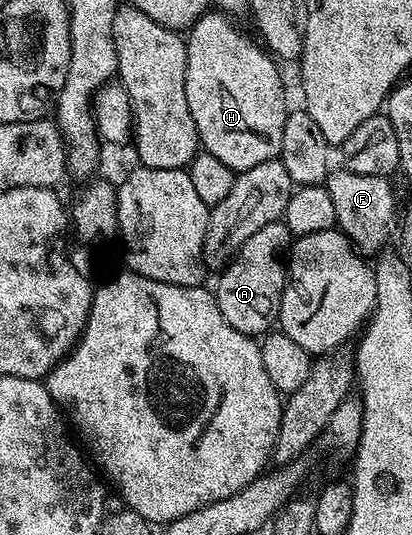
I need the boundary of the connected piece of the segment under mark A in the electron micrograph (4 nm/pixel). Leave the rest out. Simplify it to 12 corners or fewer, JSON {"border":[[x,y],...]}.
{"border":[[268,223],[221,270],[236,331],[275,328],[292,235]]}

